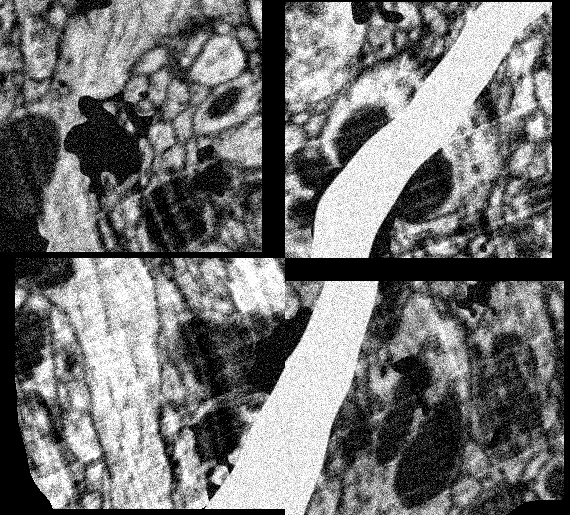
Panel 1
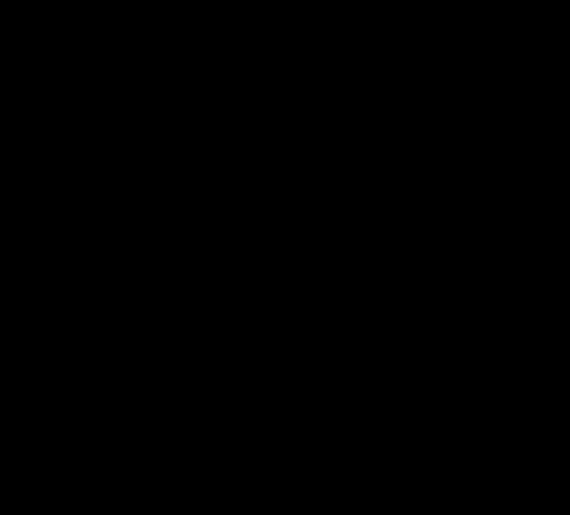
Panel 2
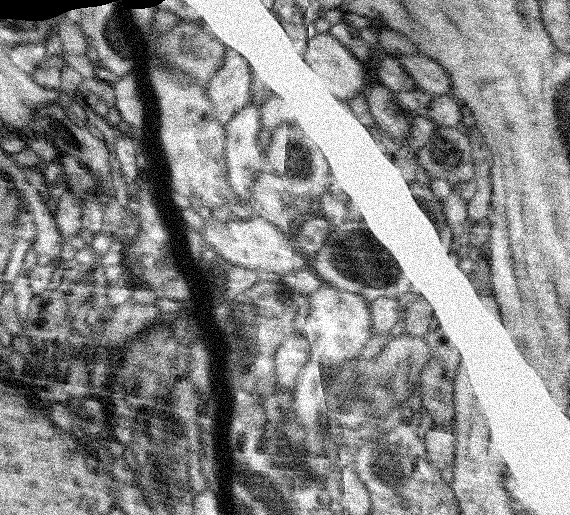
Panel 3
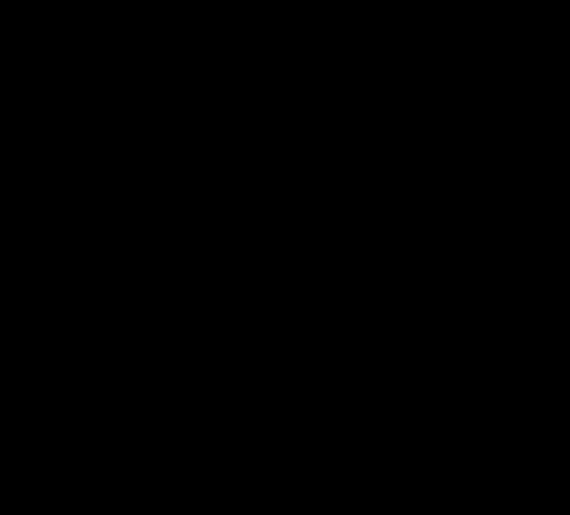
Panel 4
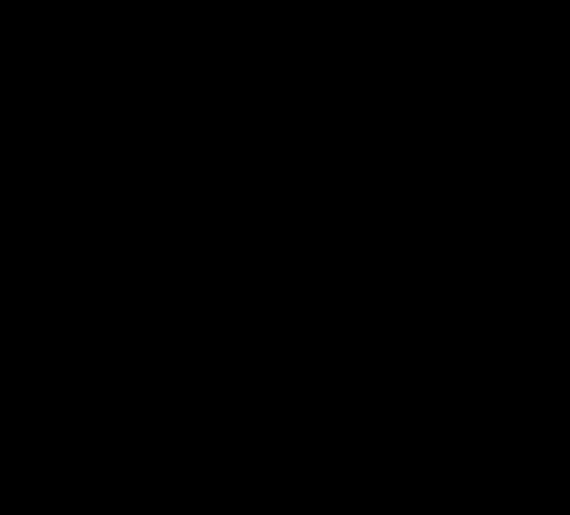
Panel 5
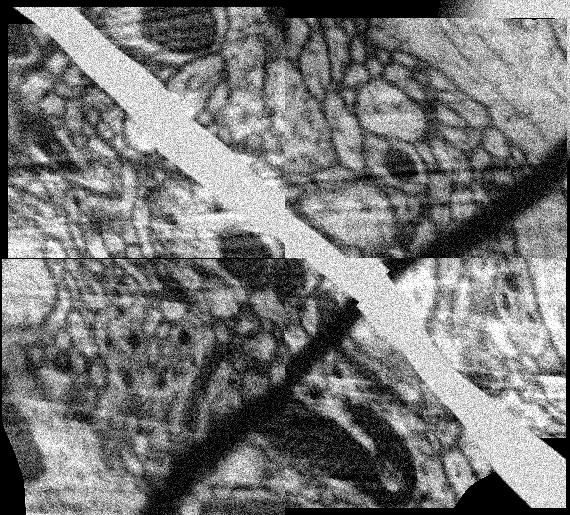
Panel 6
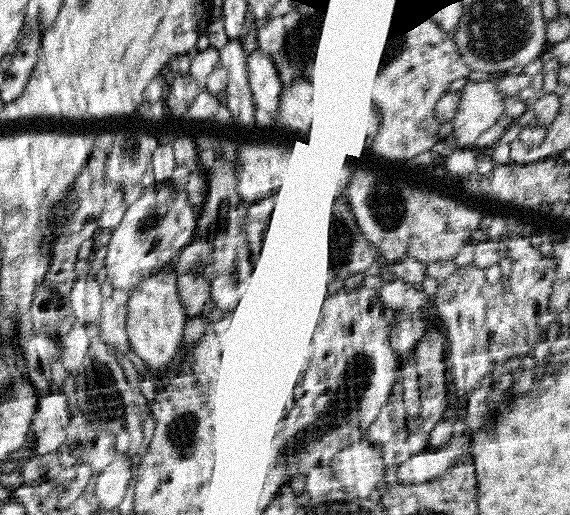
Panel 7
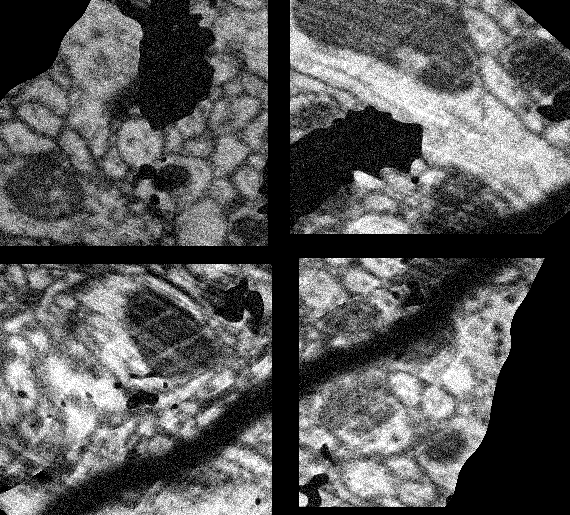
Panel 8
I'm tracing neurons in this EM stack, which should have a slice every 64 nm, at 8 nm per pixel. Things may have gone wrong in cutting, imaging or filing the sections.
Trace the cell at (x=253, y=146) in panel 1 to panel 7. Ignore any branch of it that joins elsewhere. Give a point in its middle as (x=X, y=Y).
(x=265, y=161)

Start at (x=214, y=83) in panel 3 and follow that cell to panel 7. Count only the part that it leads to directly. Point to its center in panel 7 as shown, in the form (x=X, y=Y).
(x=265, y=84)

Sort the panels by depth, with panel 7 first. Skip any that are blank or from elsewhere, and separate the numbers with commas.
7, 6, 3, 1, 8

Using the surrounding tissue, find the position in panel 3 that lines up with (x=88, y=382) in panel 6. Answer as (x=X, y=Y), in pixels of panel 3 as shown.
(x=13, y=356)

